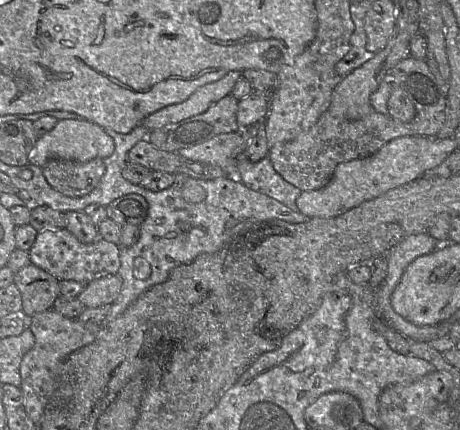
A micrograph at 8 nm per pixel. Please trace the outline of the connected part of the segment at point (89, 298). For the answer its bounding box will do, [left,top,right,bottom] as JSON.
[77,275,122,308]

